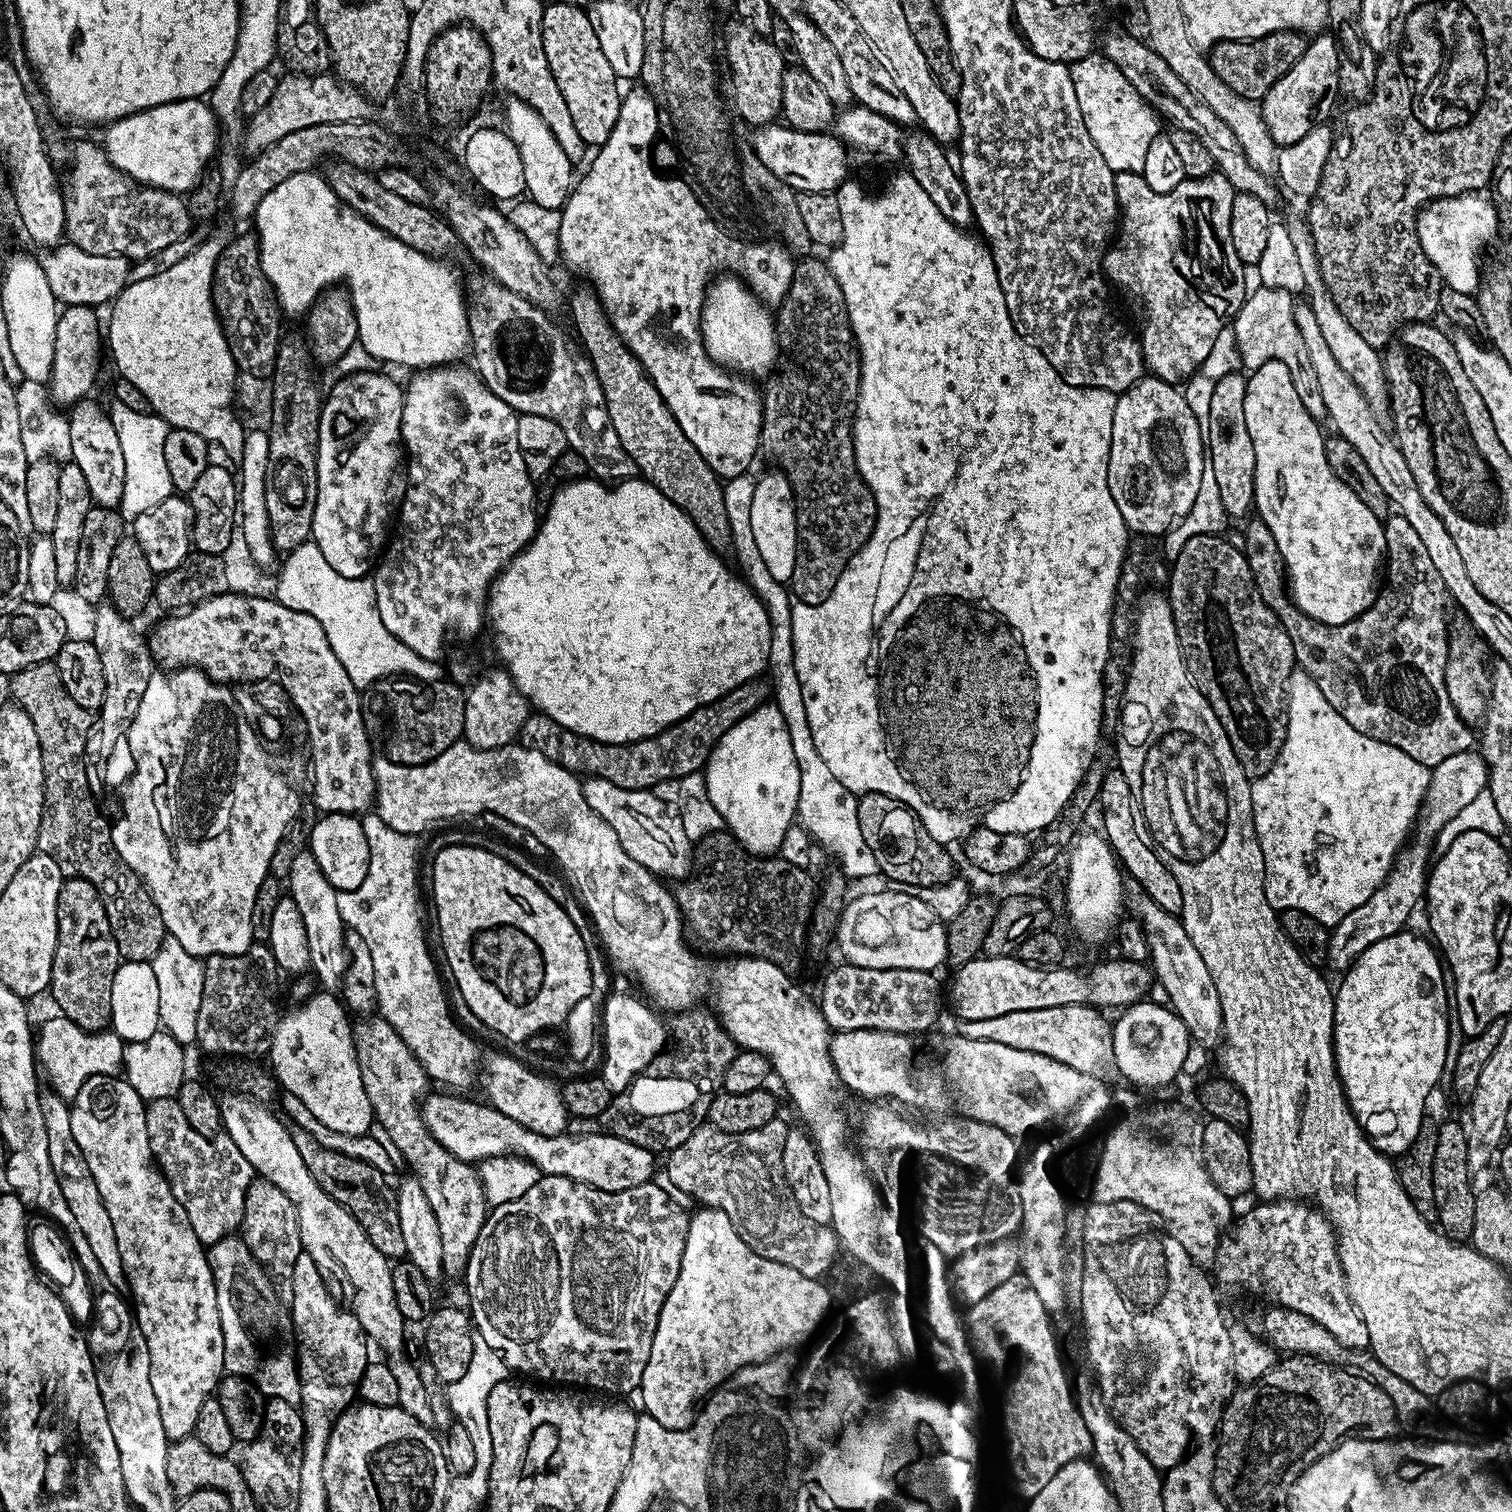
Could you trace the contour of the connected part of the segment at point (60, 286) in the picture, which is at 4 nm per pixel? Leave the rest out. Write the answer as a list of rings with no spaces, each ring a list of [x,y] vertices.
[[[61,242],[55,248],[45,251],[39,257],[44,268],[46,282],[50,282],[50,290],[56,295],[61,305],[96,304],[107,305],[115,300],[121,291],[127,287],[130,261],[125,256],[103,256],[90,254],[71,242]]]

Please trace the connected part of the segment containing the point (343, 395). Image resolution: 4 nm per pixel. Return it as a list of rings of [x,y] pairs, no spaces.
[[[376,371],[353,372],[337,379],[332,394],[329,398],[327,395],[320,410],[318,502],[311,539],[330,566],[344,578],[362,579],[373,571],[373,561],[385,551],[388,527],[391,524],[393,527],[406,491],[406,452],[400,438],[405,389]]]

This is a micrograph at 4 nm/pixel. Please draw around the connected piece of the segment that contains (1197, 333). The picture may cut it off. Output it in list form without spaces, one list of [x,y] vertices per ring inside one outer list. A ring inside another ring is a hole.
[[[1139,172],[1116,173],[1114,190],[1116,191],[1116,201],[1120,207],[1118,235],[1108,251],[1104,253],[1102,271],[1115,287],[1117,284],[1126,295],[1137,296],[1144,303],[1144,329],[1138,332],[1138,339],[1140,347],[1144,349],[1144,362],[1147,371],[1160,380],[1164,380],[1167,384],[1179,385],[1180,380],[1184,380],[1183,382],[1191,381],[1199,373],[1202,362],[1206,362],[1210,350],[1214,350],[1214,342],[1218,342],[1218,334],[1222,334],[1222,330],[1229,327],[1236,311],[1244,305],[1246,299],[1246,287],[1244,288],[1246,266],[1238,258],[1238,253],[1234,250],[1234,241],[1230,239],[1230,210],[1234,206],[1237,191],[1226,177],[1213,174],[1203,176],[1200,180],[1186,178],[1178,186],[1174,186],[1174,190],[1155,192],[1150,190],[1150,186],[1146,186],[1143,175]]]

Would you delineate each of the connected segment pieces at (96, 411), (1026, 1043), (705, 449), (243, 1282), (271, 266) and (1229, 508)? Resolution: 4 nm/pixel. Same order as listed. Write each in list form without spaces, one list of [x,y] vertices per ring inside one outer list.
[[[93,397],[77,400],[68,412],[71,461],[80,467],[95,505],[117,509],[125,490],[126,462],[111,415]]]
[[[1088,1005],[1047,1007],[1045,1010],[1015,1011],[998,1020],[979,1021],[979,1035],[997,1040],[1018,1050],[1030,1050],[1081,1070],[1092,1077],[1105,1077],[1106,1069],[1115,1065],[1113,1058],[1113,1025],[1097,1009]]]
[[[647,91],[632,92],[623,97],[618,110],[618,122],[614,126],[614,130],[610,134],[610,138],[606,138],[604,144],[599,145],[596,157],[592,160],[592,165],[588,168],[588,173],[584,177],[579,177],[578,183],[573,187],[570,198],[564,204],[561,214],[561,236],[559,259],[572,272],[577,272],[580,276],[585,276],[587,283],[591,285],[600,302],[607,312],[610,322],[614,326],[614,330],[622,338],[622,342],[626,342],[626,346],[638,358],[638,362],[642,362],[642,366],[648,372],[649,378],[654,382],[654,386],[658,390],[658,394],[662,394],[662,398],[666,402],[666,406],[670,406],[670,414],[674,414],[674,418],[678,418],[678,426],[682,426],[686,438],[690,438],[690,442],[694,442],[694,446],[698,450],[698,454],[702,454],[702,458],[706,458],[706,462],[714,469],[717,476],[725,481],[732,480],[735,476],[747,473],[752,467],[752,459],[759,453],[762,448],[760,439],[760,427],[764,421],[764,406],[762,403],[761,393],[756,393],[756,388],[751,379],[741,378],[739,375],[733,374],[731,371],[725,370],[721,365],[709,356],[708,351],[704,349],[704,338],[700,335],[700,313],[704,306],[704,297],[706,289],[709,287],[710,279],[708,276],[715,277],[717,274],[724,274],[729,268],[733,277],[739,278],[743,283],[747,284],[765,305],[779,306],[783,304],[786,294],[792,285],[794,278],[794,270],[797,261],[794,259],[793,253],[784,247],[783,243],[776,244],[751,244],[748,240],[739,240],[738,237],[728,237],[718,223],[717,217],[707,212],[705,201],[698,195],[697,189],[691,183],[688,184],[684,180],[675,180],[672,176],[659,176],[652,169],[652,143],[656,140],[656,135],[662,129],[660,120],[660,109],[652,96]]]
[[[225,1238],[211,1245],[210,1259],[212,1277],[216,1280],[218,1314],[222,1322],[224,1339],[224,1370],[227,1375],[245,1377],[251,1387],[256,1388],[268,1400],[285,1400],[294,1405],[300,1403],[300,1370],[298,1367],[298,1345],[292,1327],[289,1309],[278,1298],[264,1267],[250,1254],[243,1239]]]
[[[313,170],[294,174],[293,177],[282,182],[280,186],[276,186],[274,190],[270,190],[262,198],[260,205],[257,207],[254,215],[255,222],[257,228],[255,231],[258,233],[258,243],[260,245],[260,269],[264,271],[264,276],[268,279],[268,283],[272,285],[272,291],[281,309],[287,315],[289,312],[292,316],[301,315],[300,317],[303,317],[321,299],[322,293],[325,290],[339,285],[336,284],[339,280],[348,280],[346,288],[352,297],[352,305],[356,311],[356,321],[358,322],[358,330],[360,331],[358,342],[369,352],[373,361],[380,362],[380,360],[385,360],[388,364],[401,364],[404,368],[412,368],[411,370],[423,370],[449,362],[456,362],[461,359],[461,356],[456,352],[436,352],[436,328],[416,328],[416,324],[408,324],[408,300],[400,300],[400,252],[404,252],[404,243],[396,240],[389,232],[384,232],[383,229],[372,224],[360,212],[356,212],[355,209],[347,207],[319,171]]]
[[[1233,370],[1218,382],[1218,386],[1214,386],[1213,393],[1206,396],[1210,400],[1210,426],[1206,429],[1206,460],[1214,470],[1214,478],[1218,482],[1218,498],[1222,498],[1222,510],[1233,521],[1243,521],[1253,511],[1256,503],[1254,450],[1250,442],[1250,430],[1246,430],[1247,385],[1247,379],[1243,375],[1240,377],[1239,371]]]

